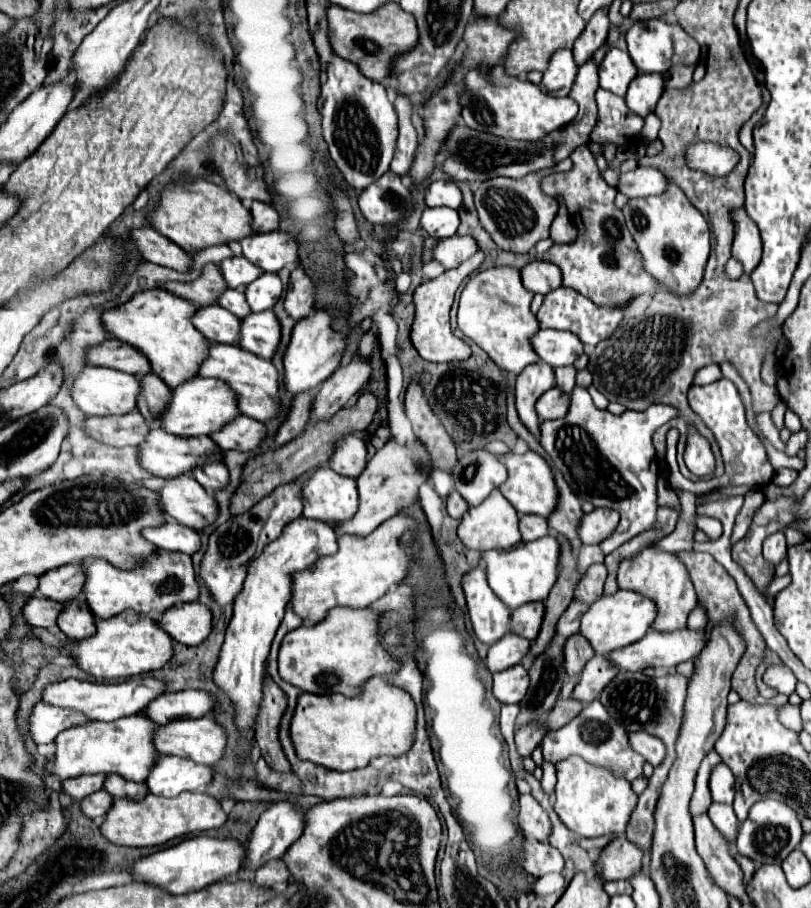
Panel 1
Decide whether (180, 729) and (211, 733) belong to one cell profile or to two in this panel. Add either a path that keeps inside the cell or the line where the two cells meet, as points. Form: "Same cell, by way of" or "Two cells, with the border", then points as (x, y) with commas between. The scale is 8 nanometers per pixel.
Same cell, by way of (196, 731)

